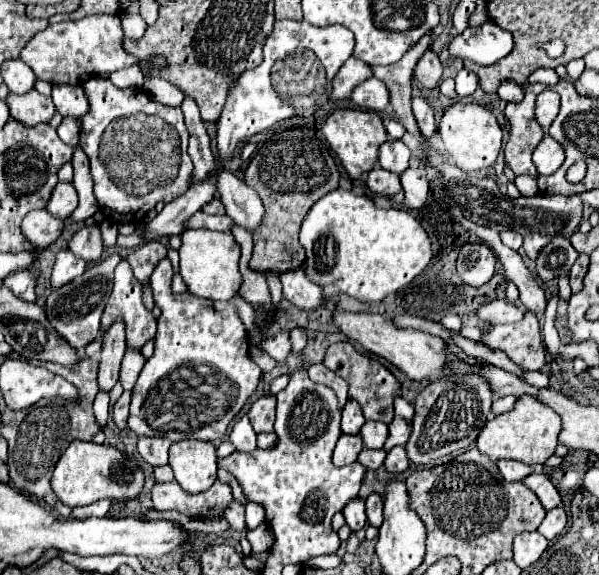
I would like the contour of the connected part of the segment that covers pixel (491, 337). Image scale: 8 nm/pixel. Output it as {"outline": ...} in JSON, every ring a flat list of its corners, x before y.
{"outline":[[533,313,511,325,491,325,483,331,483,345,501,349,527,371,541,371,547,365,547,351,541,339,539,323]]}

